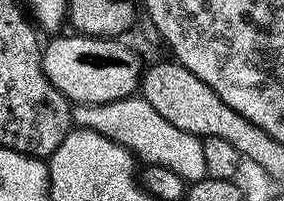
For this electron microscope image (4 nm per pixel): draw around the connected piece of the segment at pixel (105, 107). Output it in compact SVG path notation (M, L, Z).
M132 96L113 100L96 106L76 105L73 110L73 122L76 127L85 130L95 130L101 136L111 138L120 146L131 151L136 159L153 166L164 166L169 172L177 172L184 183L190 184L208 177L205 168L205 148L203 139L196 134L181 132L181 128L173 128L169 120L153 109L142 96Z

